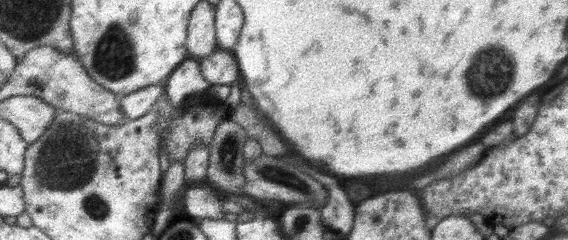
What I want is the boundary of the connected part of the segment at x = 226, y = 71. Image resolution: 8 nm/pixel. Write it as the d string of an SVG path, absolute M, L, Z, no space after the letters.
M218 48L211 54L196 59L201 67L201 75L210 85L232 85L237 82L240 72L231 51Z

